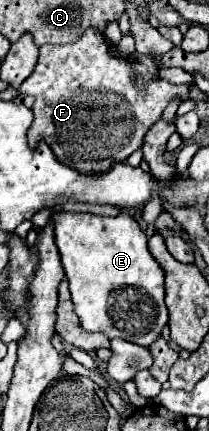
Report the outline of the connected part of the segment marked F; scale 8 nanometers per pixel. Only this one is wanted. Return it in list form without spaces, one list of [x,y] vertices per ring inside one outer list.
[[[90,27],[88,31],[84,31],[84,35],[70,45],[62,45],[62,47],[42,45],[34,73],[18,87],[22,95],[36,97],[36,103],[32,107],[34,121],[28,129],[28,145],[36,147],[40,141],[48,143],[48,147],[54,151],[60,163],[84,175],[110,171],[112,163],[122,163],[136,149],[140,149],[140,143],[144,143],[144,135],[160,119],[162,111],[174,97],[188,101],[192,91],[192,87],[186,83],[174,85],[160,77],[144,83],[144,87],[136,87],[134,81],[136,81],[134,63],[128,57],[110,55],[110,43],[106,41],[104,33],[96,27]]]

